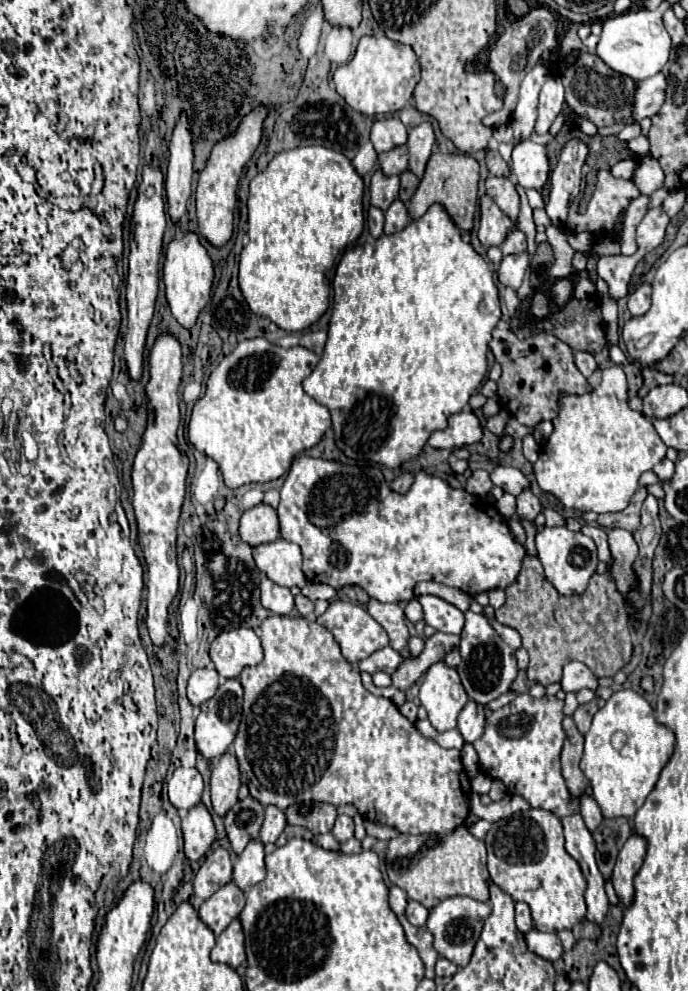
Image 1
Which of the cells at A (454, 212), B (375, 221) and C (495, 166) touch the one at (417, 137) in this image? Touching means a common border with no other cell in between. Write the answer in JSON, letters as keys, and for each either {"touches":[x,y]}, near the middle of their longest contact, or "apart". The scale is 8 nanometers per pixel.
{"A":{"touches":[427,162]},"B":"apart","C":"apart"}

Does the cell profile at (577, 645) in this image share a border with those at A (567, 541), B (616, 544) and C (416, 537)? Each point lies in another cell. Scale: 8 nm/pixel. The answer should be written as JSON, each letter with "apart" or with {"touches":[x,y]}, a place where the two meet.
{"A":{"touches":[554,586]},"B":{"touches":[614,579]},"C":{"touches":[518,572]}}

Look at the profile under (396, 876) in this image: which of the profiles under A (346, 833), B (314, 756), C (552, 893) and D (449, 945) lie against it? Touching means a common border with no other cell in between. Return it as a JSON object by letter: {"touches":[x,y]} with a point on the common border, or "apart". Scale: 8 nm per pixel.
{"A":"apart","B":{"touches":[432,833]},"C":{"touches":[486,859]},"D":{"touches":[460,895]}}

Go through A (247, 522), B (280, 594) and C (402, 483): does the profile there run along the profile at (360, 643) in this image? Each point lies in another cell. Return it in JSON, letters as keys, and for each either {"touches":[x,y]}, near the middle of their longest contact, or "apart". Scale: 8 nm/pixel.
{"A":"apart","B":"apart","C":"apart"}

